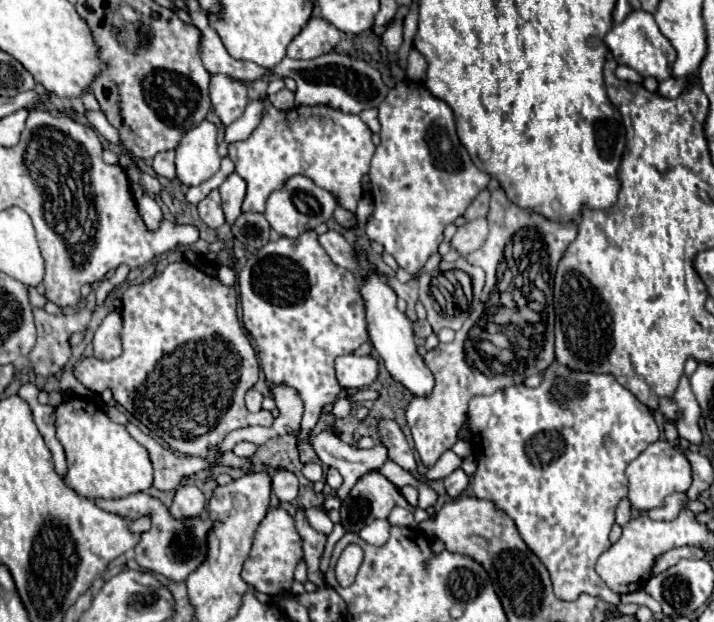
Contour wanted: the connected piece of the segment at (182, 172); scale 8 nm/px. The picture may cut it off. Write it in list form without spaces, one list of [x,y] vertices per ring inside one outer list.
[[[204,121],[190,129],[176,149],[176,177],[186,187],[208,181],[220,167],[216,127]]]

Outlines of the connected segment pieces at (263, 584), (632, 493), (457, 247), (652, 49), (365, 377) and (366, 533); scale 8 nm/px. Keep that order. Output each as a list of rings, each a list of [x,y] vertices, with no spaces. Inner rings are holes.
[[[278,507],[278,509],[270,509],[266,513],[266,517],[262,519],[260,527],[256,529],[254,535],[254,543],[252,543],[252,551],[244,563],[242,569],[242,579],[256,591],[266,593],[266,595],[280,595],[280,593],[288,593],[294,581],[294,571],[296,565],[302,561],[304,553],[302,553],[302,537],[296,531],[296,521],[294,517]]]
[[[656,441],[628,465],[626,477],[630,481],[628,501],[632,503],[632,507],[638,511],[650,511],[654,507],[664,507],[666,495],[688,491],[692,483],[692,469],[684,453],[676,451],[668,441]]]
[[[484,217],[468,221],[466,225],[458,227],[456,235],[450,241],[450,247],[454,251],[458,251],[462,257],[466,257],[468,253],[480,249],[484,245],[484,239],[488,237],[488,221]]]
[[[640,9],[636,11],[636,15],[628,15],[628,19],[624,19],[624,23],[620,25],[614,25],[602,41],[610,49],[618,65],[632,67],[642,77],[654,77],[656,81],[664,81],[672,75],[672,63],[676,59],[676,51],[668,43],[668,39],[660,33],[654,17],[648,15],[648,11]]]
[[[342,355],[334,363],[336,379],[342,389],[362,389],[378,377],[378,363],[372,357]]]
[[[378,519],[376,523],[370,523],[360,531],[360,537],[370,545],[384,545],[388,541],[390,523],[386,519]]]

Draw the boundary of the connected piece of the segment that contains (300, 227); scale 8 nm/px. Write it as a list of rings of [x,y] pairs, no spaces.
[[[296,175],[292,179],[288,179],[282,189],[274,191],[268,197],[266,213],[264,215],[266,215],[270,227],[276,233],[280,233],[284,237],[298,237],[304,231],[314,229],[320,223],[326,223],[334,215],[334,209],[336,209],[336,199],[326,189],[316,187],[314,181],[308,179],[308,177],[304,177],[304,175]]]

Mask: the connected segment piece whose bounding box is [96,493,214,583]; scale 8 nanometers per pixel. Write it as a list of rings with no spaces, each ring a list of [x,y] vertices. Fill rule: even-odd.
[[[134,493],[134,495],[122,497],[122,499],[114,499],[114,501],[98,499],[96,505],[108,513],[120,515],[130,521],[144,517],[144,515],[150,517],[150,529],[140,533],[140,541],[134,547],[136,563],[150,573],[160,573],[166,579],[180,583],[180,581],[186,581],[186,577],[192,571],[196,571],[208,555],[208,531],[214,527],[212,519],[206,519],[206,517],[176,519],[176,517],[172,517],[168,507],[160,499],[156,499],[148,493]]]

